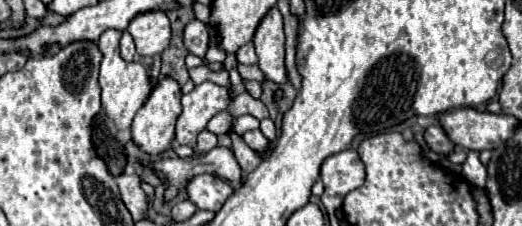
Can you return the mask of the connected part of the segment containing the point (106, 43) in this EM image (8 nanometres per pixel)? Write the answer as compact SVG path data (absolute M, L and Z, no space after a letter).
M105 30L99 38L99 50L103 54L101 58L101 70L99 70L99 86L101 86L101 106L107 112L107 116L115 122L119 130L131 126L131 118L139 110L139 104L147 100L147 90L151 78L147 76L147 70L139 62L125 62L119 56L119 30Z

